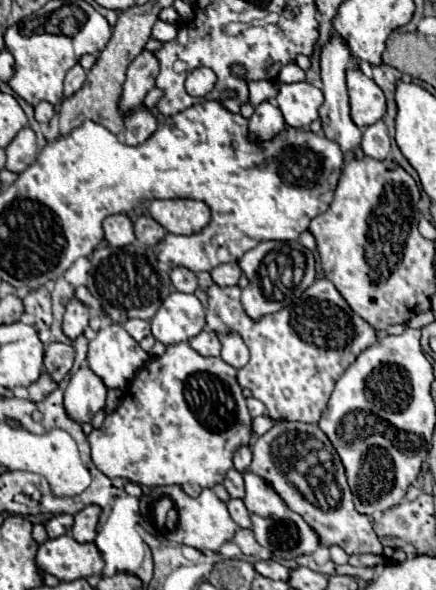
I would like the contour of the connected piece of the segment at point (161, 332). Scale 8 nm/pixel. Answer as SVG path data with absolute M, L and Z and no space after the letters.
M170 293L150 319L152 335L164 345L190 341L204 329L204 307L196 295Z

